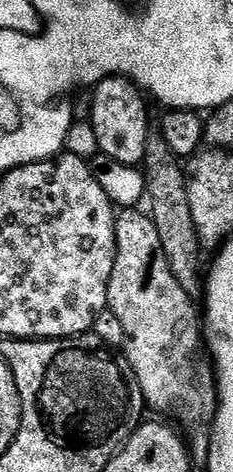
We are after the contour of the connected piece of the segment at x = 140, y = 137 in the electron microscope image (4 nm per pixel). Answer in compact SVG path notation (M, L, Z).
M112 75L94 86L92 93L95 94L91 97L91 125L95 128L95 141L103 152L102 156L122 165L142 166L147 159L147 141L153 136L151 125L147 122L148 98L144 90L129 77Z

